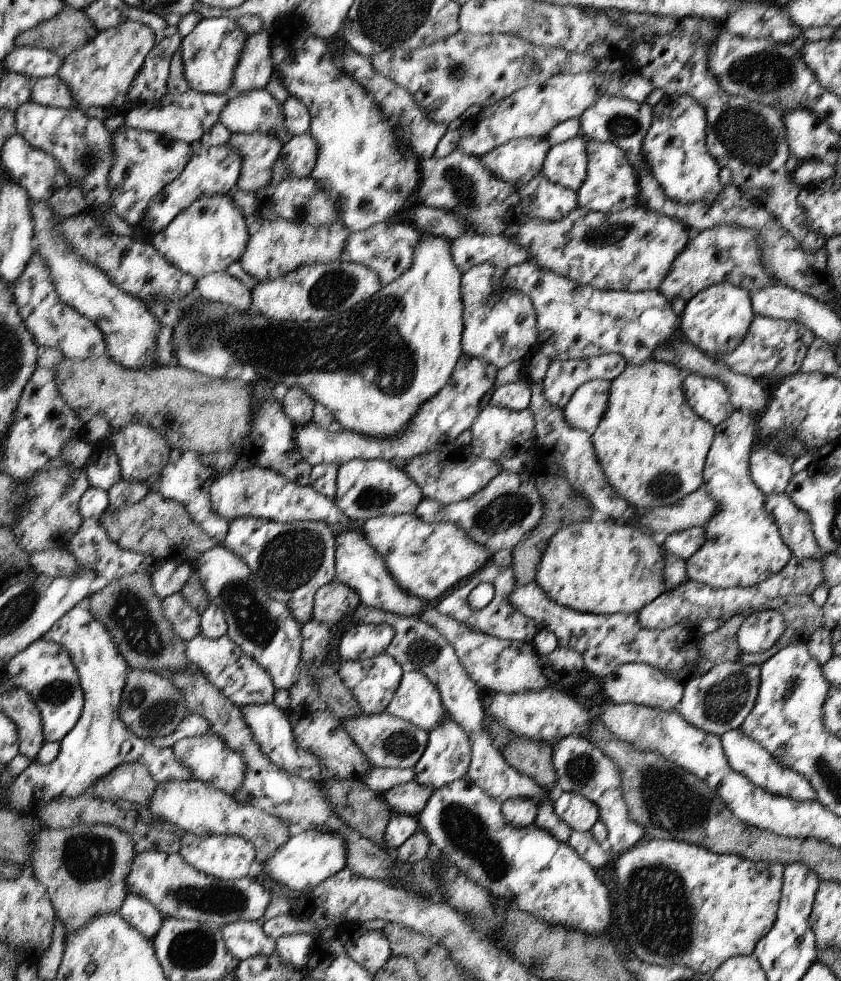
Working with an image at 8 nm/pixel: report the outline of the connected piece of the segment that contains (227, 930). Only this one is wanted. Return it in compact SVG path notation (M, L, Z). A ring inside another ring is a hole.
M238 920L221 927L226 948L233 958L243 961L252 956L272 956L276 951L276 940L268 938L263 922L258 920Z

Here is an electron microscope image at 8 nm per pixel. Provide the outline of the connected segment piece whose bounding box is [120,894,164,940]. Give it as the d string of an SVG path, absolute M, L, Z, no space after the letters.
M136 894L126 896L126 900L120 908L120 916L125 917L148 940L154 940L154 936L162 928L162 920L164 920L164 916L156 910L155 906Z

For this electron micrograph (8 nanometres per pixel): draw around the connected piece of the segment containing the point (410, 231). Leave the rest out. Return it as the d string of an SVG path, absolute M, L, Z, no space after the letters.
M380 222L380 224L372 226L372 228L350 233L341 260L367 266L378 275L382 287L388 286L412 266L412 254L414 254L414 248L420 242L422 235L412 224Z

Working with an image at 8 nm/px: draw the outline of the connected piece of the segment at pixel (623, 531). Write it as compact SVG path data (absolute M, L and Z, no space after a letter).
M594 517L588 521L570 524L550 538L538 564L535 581L560 606L595 615L632 614L639 613L644 606L648 606L667 591L664 566L665 552L660 539L654 534L640 530L631 523L620 524L612 519Z

